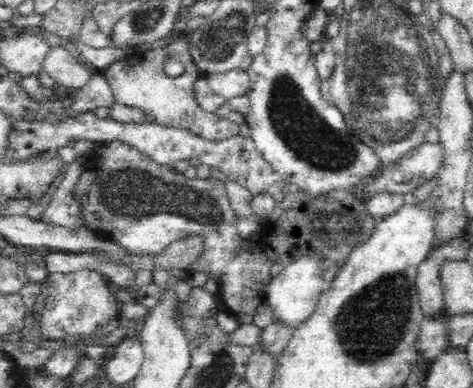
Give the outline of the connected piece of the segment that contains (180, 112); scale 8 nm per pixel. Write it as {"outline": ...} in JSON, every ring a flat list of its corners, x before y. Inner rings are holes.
{"outline":[[180,36,168,37,166,44,159,48,120,57,104,70,112,100,125,107,140,110,150,123,190,131,204,140,216,142,238,133,238,125,230,122,229,118,218,117,214,112,205,111,195,102,190,86,198,78,198,73,192,67,187,53,187,39],[169,56,182,62,184,70,180,76,169,78,164,74,163,62]]}

